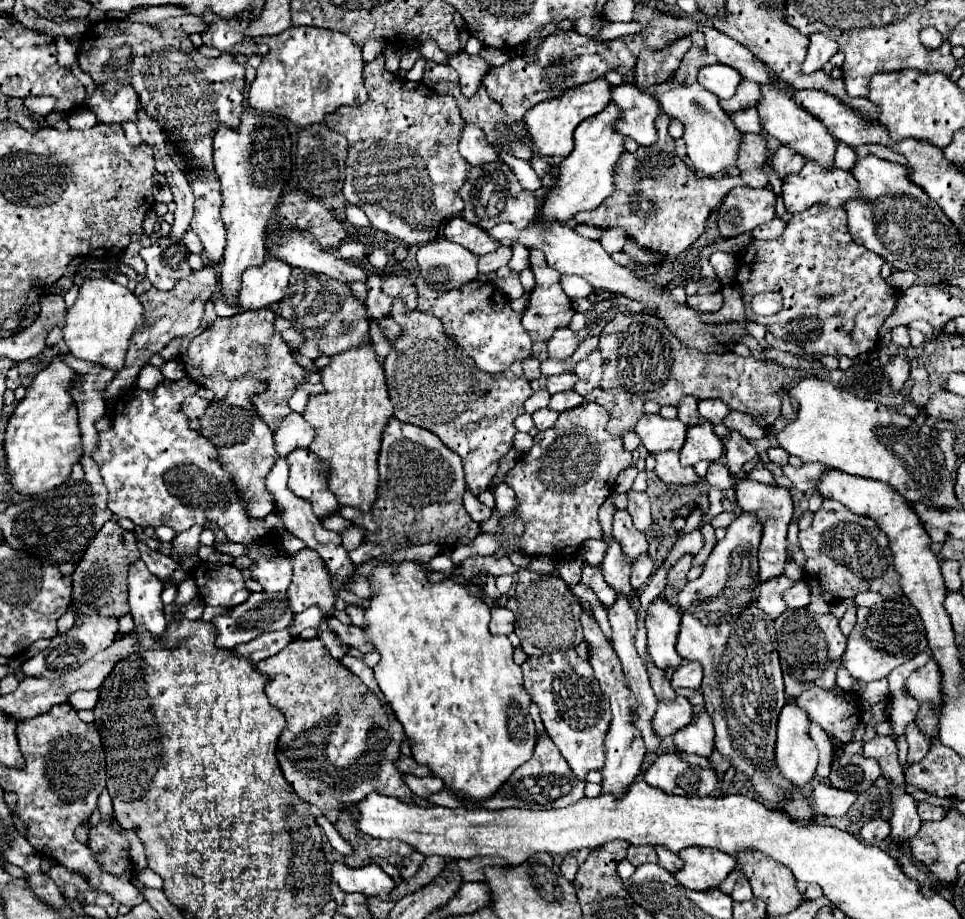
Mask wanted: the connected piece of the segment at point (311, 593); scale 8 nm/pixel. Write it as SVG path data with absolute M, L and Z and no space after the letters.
M304 548L304 550L296 552L296 554L292 554L290 558L292 558L292 566L294 566L292 584L290 584L290 588L288 588L290 607L295 614L299 614L304 611L305 608L312 606L312 604L318 606L324 614L325 621L317 630L319 632L324 632L324 636L328 636L328 632L325 631L330 629L328 628L326 621L333 616L332 611L335 608L336 600L334 590L332 590L332 584L330 584L330 574L328 574L328 570L324 568L322 558L320 558L316 552L312 552L310 548Z

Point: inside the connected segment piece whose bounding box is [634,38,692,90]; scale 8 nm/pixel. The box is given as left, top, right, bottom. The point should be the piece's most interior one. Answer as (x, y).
(652, 66)

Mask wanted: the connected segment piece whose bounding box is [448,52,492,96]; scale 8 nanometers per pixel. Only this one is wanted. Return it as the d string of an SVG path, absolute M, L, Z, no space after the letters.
M468 52L450 56L448 64L460 74L460 86L464 96L474 96L482 86L482 78L492 70L492 66L480 56L470 56Z

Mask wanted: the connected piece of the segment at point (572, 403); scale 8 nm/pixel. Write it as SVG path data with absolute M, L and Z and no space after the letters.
M574 390L570 392L560 392L560 394L554 394L550 398L550 408L554 408L556 412L564 412L564 410L570 410L570 408L576 408L584 402L584 398L580 394L576 394Z

